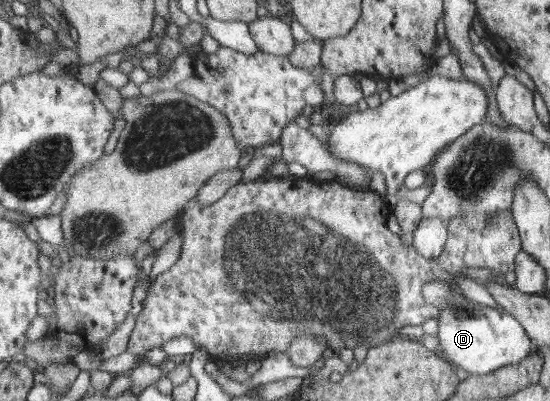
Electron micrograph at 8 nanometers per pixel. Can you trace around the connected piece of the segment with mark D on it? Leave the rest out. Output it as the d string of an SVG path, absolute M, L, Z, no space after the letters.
M430 280L424 286L424 297L442 309L439 325L440 351L448 363L467 371L468 375L488 375L520 363L534 349L526 330L510 313L500 315L500 307L478 305L468 300L461 290L454 290L444 280Z

